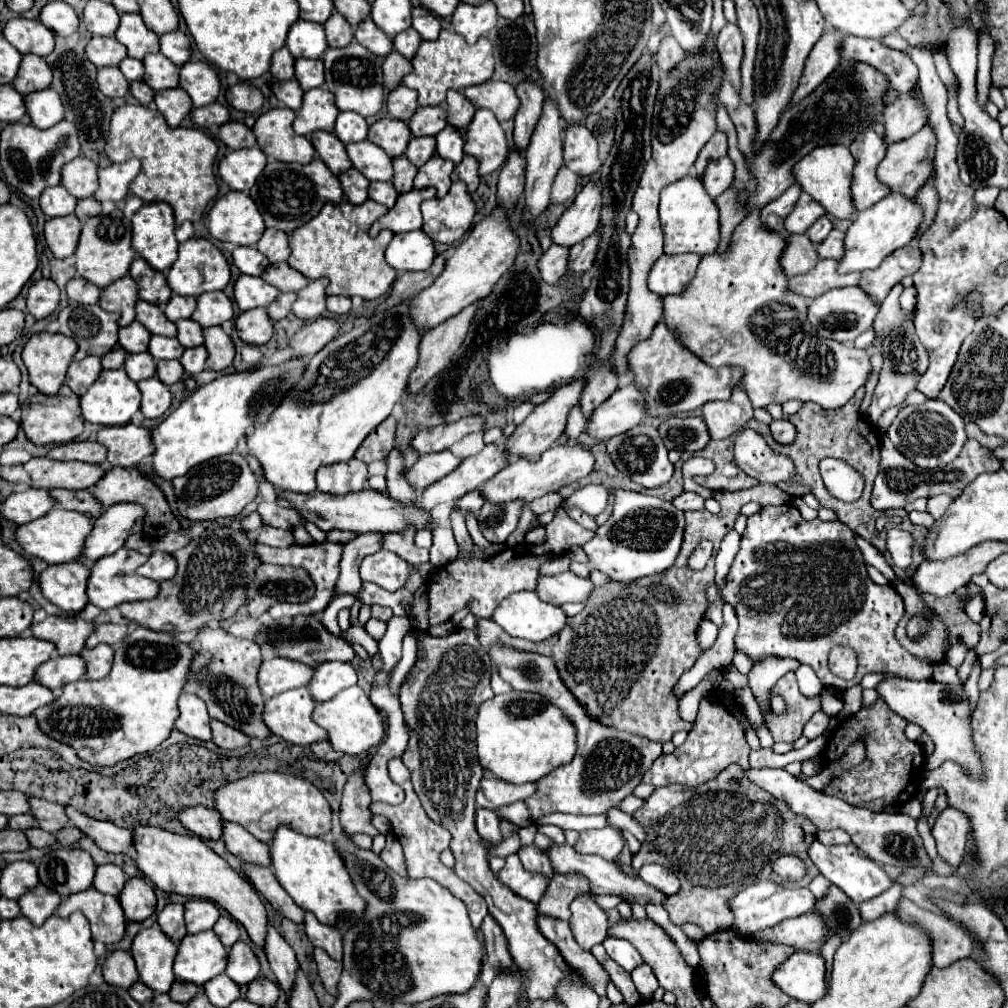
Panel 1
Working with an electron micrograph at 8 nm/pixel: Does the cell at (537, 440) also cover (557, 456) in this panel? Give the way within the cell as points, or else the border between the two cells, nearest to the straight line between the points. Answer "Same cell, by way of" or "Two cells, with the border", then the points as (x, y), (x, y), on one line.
Two cells, with the border (511, 458), (527, 457), (528, 459), (538, 460), (545, 450), (548, 450), (549, 448), (552, 448), (554, 445), (557, 444)

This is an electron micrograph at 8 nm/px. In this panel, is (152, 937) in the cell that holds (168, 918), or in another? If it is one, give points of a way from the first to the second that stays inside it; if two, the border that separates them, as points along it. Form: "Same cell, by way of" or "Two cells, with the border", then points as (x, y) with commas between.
Two cells, with the border (157, 924), (160, 926), (160, 929), (175, 944), (178, 945)

